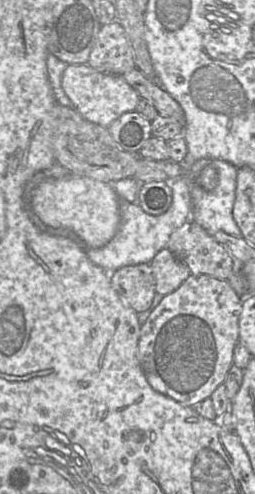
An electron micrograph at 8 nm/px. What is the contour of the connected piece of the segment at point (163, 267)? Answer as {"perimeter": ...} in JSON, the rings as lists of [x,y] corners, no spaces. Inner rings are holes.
{"perimeter":[[[167,247],[155,255],[150,266],[156,282],[156,293],[161,295],[174,292],[191,275],[188,266]]]}

